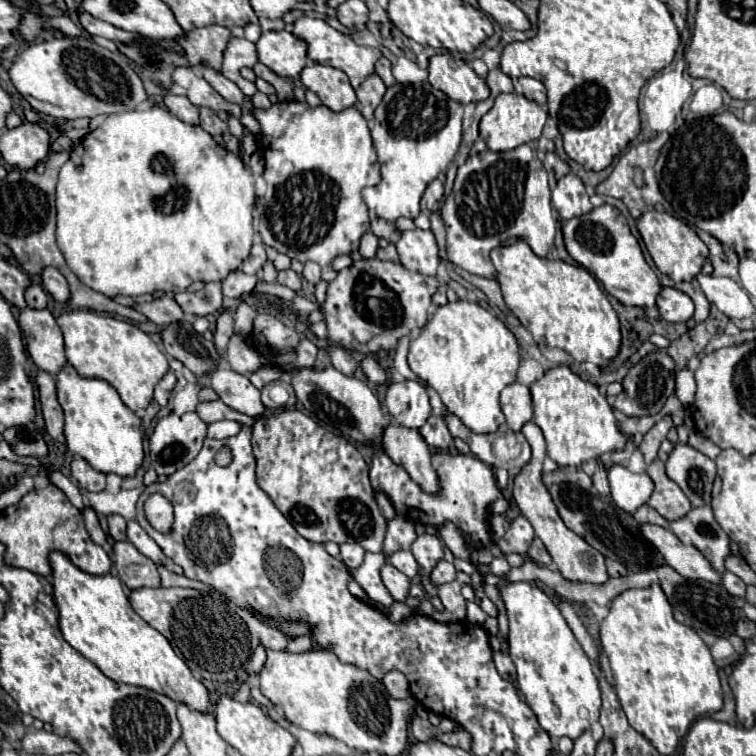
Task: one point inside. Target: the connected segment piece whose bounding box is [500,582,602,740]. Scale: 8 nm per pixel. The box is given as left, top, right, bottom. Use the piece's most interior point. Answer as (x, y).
(555, 676)

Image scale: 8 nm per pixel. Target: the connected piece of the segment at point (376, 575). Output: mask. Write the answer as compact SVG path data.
M366 552L366 558L362 562L362 566L358 566L354 570L354 578L356 582L368 592L370 600L372 602L380 602L382 606L392 606L394 604L394 598L390 596L388 588L382 584L382 578L380 578L380 568L386 564L386 554L384 552Z

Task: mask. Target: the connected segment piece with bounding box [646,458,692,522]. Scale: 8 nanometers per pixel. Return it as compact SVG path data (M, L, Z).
M656 458L648 466L646 474L654 482L654 492L652 492L650 500L648 500L648 504L654 510L658 510L658 514L662 514L668 522L672 522L674 518L682 518L684 514L690 512L690 508L692 508L690 500L684 496L684 492L680 490L680 486L666 476L662 460Z

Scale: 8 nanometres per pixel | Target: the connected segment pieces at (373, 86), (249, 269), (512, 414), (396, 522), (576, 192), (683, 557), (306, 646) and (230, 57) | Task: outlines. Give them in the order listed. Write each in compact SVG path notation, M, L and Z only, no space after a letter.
M372 74L370 78L366 78L366 82L362 82L362 86L356 90L356 96L360 102L360 112L366 120L374 118L374 110L382 102L384 92L386 92L386 84L382 82L382 78L378 74Z
M254 244L250 256L248 256L248 258L244 260L244 264L242 264L242 272L246 272L246 274L256 274L264 264L266 264L264 244Z
M514 382L502 390L500 406L506 416L508 428L514 432L518 432L526 422L532 420L532 396L528 386L520 382Z
M394 518L388 522L388 532L384 540L384 552L390 556L398 550L410 550L412 542L416 540L416 524L406 518Z
M572 172L562 176L556 188L552 190L552 206L564 220L588 214L592 210L592 204L582 180Z
M640 526L642 536L654 542L654 546L662 552L666 562L684 578L690 580L706 580L712 584L722 584L722 574L712 568L712 564L704 558L704 554L694 546L684 546L670 530L660 526Z
M304 635L291 639L285 650L291 653L301 653L310 651L313 646L313 640L308 635Z
M232 38L228 42L228 50L224 54L224 64L222 64L222 74L230 80L234 80L238 84L238 88L246 94L252 96L256 94L256 86L254 82L248 82L240 76L240 68L248 66L252 68L258 62L258 54L256 54L256 46L252 42L248 42L246 38Z

